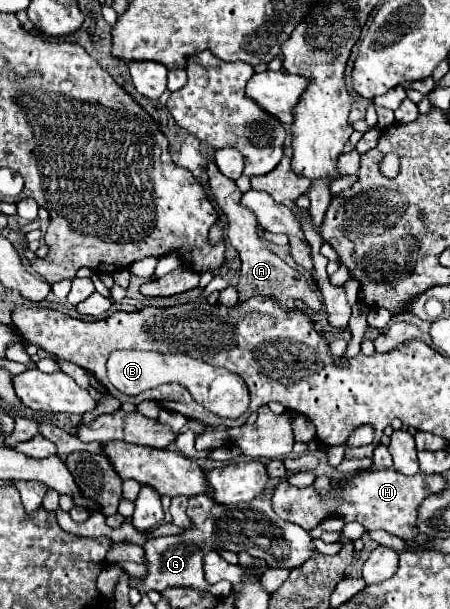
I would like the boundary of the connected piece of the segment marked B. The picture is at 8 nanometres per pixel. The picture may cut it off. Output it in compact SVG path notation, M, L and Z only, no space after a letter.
M115 351L109 355L107 373L109 373L109 381L121 393L127 395L139 395L163 383L177 381L189 389L189 393L197 403L201 403L205 409L209 409L211 413L223 419L237 419L249 409L249 389L237 373L231 373L221 367L211 367L187 355L163 355L153 351Z

